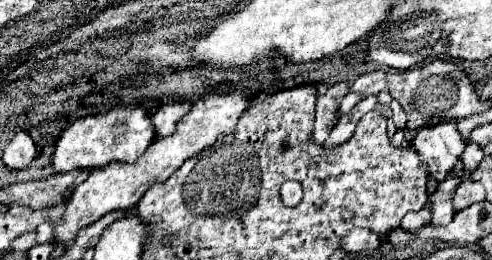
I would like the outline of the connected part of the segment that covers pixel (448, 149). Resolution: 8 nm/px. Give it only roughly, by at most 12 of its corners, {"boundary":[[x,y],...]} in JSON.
{"boundary":[[454,122],[420,128],[412,146],[442,182],[466,148]]}

